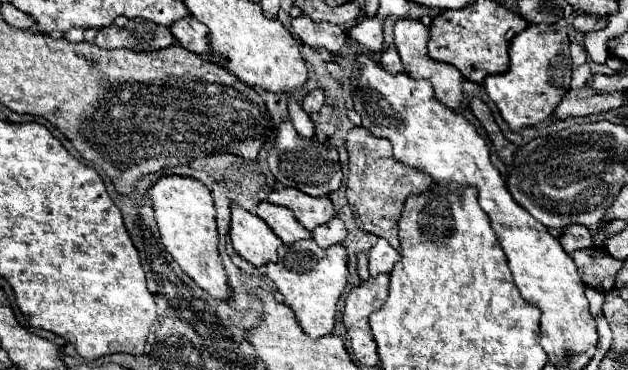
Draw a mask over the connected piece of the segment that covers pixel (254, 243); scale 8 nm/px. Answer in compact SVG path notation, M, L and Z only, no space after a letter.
M230 205L230 209L230 239L234 251L254 267L262 267L276 261L276 251L282 241L272 233L272 229L260 217L248 213L240 205Z

